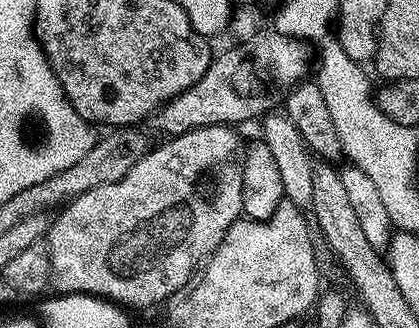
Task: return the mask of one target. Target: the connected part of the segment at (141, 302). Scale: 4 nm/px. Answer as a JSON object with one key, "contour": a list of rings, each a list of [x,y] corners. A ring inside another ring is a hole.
{"contour":[[[220,124],[197,128],[184,134],[168,137],[163,140],[163,143],[156,150],[155,147],[148,149],[147,155],[141,160],[137,160],[137,164],[133,164],[133,168],[129,168],[129,172],[125,172],[125,176],[121,176],[121,180],[117,180],[113,184],[101,184],[101,188],[93,188],[62,207],[54,215],[45,235],[47,251],[49,252],[49,264],[51,265],[50,285],[52,287],[56,286],[56,291],[60,295],[93,294],[98,298],[107,299],[124,308],[155,306],[158,302],[159,305],[166,303],[167,299],[174,296],[189,281],[192,274],[196,273],[203,263],[211,257],[212,252],[225,240],[225,234],[229,232],[229,228],[243,214],[242,157],[245,153],[245,146],[244,143],[239,143],[239,134],[235,130],[238,129],[227,124]]]}

